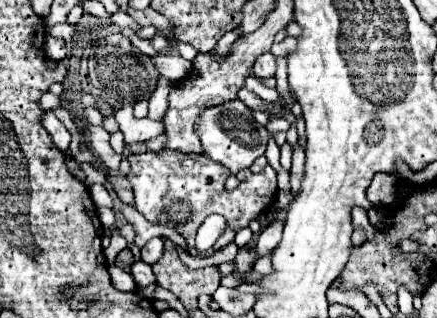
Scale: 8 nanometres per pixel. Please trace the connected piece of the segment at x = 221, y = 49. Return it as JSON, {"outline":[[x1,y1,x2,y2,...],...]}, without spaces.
{"outline":[[231,31,231,33,225,33,221,39,219,39,219,43,215,45,215,49,213,49,213,53,217,53,217,55,227,55,229,51,231,51,233,43,235,43,235,39,239,37,239,33,237,31]]}

